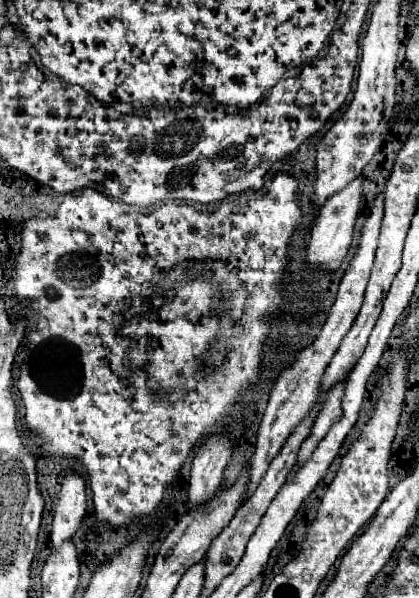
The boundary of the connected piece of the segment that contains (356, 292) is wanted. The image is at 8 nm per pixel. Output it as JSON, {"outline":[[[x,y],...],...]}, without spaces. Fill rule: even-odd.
{"outline":[[[382,189],[382,191],[376,195],[376,199],[374,199],[374,205],[372,205],[372,209],[370,209],[370,215],[368,215],[368,219],[366,219],[366,223],[364,223],[364,227],[362,227],[362,231],[360,231],[360,241],[358,241],[356,253],[354,253],[354,257],[352,257],[348,269],[344,271],[344,277],[342,277],[342,281],[340,281],[340,289],[338,289],[336,301],[334,301],[334,305],[332,305],[332,309],[330,309],[328,321],[324,323],[320,335],[316,337],[316,341],[314,341],[310,347],[306,347],[306,349],[296,357],[296,361],[292,363],[292,367],[286,369],[286,371],[278,377],[278,381],[274,383],[274,389],[272,389],[272,393],[270,393],[268,407],[266,407],[266,411],[264,411],[264,415],[262,415],[262,423],[260,423],[260,429],[258,429],[258,435],[256,435],[256,451],[254,451],[254,455],[252,455],[252,461],[250,461],[248,485],[246,485],[246,491],[244,491],[244,495],[242,495],[244,499],[242,499],[240,503],[248,501],[248,497],[256,491],[260,479],[262,479],[264,473],[268,471],[270,461],[276,457],[276,453],[280,453],[280,449],[284,447],[284,441],[292,435],[292,431],[300,425],[300,421],[302,421],[304,417],[308,417],[308,413],[310,413],[312,407],[316,405],[316,401],[318,401],[318,397],[320,397],[320,393],[322,393],[322,377],[324,377],[324,371],[326,371],[326,367],[330,365],[330,361],[332,361],[332,357],[334,357],[334,353],[336,353],[340,341],[344,339],[344,333],[348,333],[348,329],[352,327],[352,321],[356,321],[356,313],[360,311],[360,305],[362,305],[362,301],[364,301],[364,289],[366,289],[366,283],[368,283],[368,277],[370,277],[370,271],[372,271],[372,265],[374,265],[374,253],[376,253],[376,247],[378,247],[380,223],[382,223],[382,215],[384,215],[384,203],[382,203],[382,201],[384,201],[384,189]]]}

